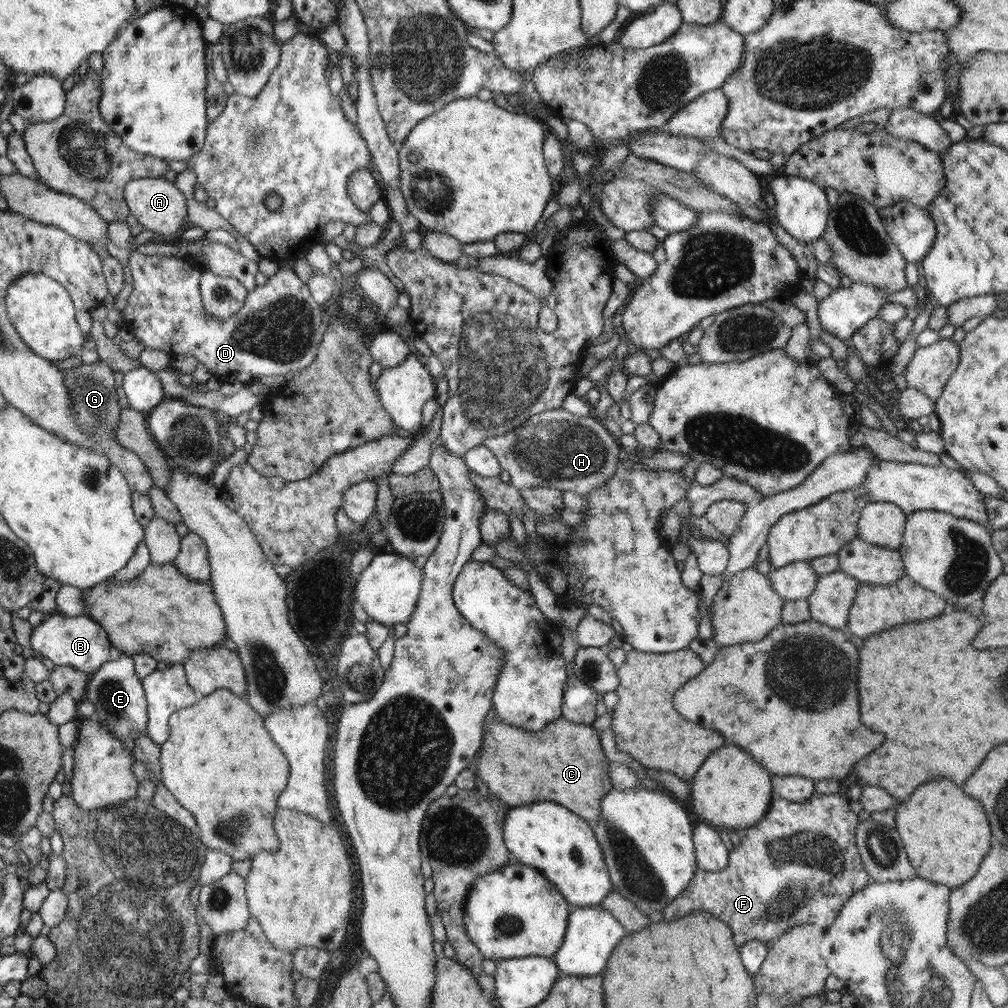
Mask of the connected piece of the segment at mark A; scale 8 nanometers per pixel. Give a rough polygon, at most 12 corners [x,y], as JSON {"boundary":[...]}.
{"boundary":[[163,176],[129,180],[124,201],[144,230],[165,237],[188,216]]}

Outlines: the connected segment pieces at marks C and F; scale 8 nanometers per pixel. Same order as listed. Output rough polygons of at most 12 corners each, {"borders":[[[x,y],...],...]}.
{"borders":[[[488,724],[475,775],[508,806],[591,826],[614,788],[600,732]],[[839,793],[774,795],[663,908],[737,947],[833,923],[871,882]]]}

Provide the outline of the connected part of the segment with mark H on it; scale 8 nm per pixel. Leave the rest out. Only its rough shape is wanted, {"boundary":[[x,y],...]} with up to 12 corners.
{"boundary":[[562,408],[486,437],[514,488],[580,496],[623,448]]}

